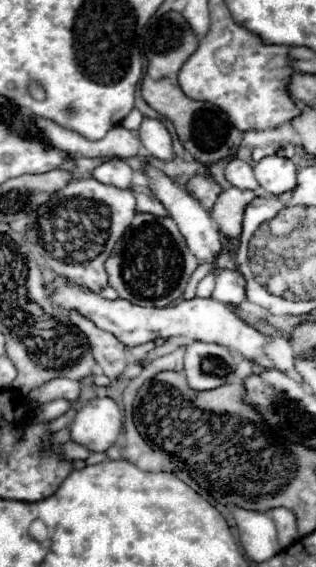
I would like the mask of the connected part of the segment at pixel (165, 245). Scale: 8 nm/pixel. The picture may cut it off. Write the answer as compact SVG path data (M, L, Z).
M135 214L129 230L115 244L111 256L105 262L109 276L109 286L119 292L119 298L135 302L137 306L155 306L165 308L175 304L191 274L199 266L199 260L193 258L187 248L185 238L177 230L171 218L157 218L151 214Z

